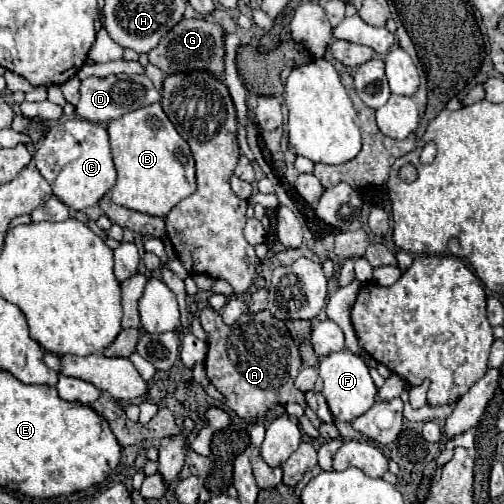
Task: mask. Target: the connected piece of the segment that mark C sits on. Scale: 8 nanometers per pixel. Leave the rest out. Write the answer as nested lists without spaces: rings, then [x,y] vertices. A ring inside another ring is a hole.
[[[60,119],[50,127],[40,149],[34,155],[40,175],[52,185],[52,193],[62,199],[72,211],[82,211],[96,205],[116,183],[116,169],[110,155],[108,131],[100,123],[86,119]]]

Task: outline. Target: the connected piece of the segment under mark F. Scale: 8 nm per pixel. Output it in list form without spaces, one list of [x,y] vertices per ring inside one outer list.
[[[348,349],[346,351],[340,351],[340,353],[330,353],[326,355],[324,359],[320,359],[320,377],[324,379],[324,389],[322,389],[322,395],[326,397],[326,403],[334,415],[334,419],[338,421],[346,421],[346,423],[352,423],[358,415],[364,415],[374,403],[376,403],[376,385],[370,377],[370,371],[366,367],[366,363],[350,353]]]

